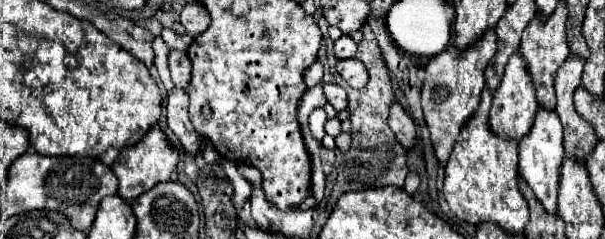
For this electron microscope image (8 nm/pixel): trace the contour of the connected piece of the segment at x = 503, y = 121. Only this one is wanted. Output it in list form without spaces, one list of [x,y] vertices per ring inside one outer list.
[[[516,52],[506,66],[500,90],[494,96],[490,116],[488,116],[488,126],[496,136],[500,136],[504,140],[508,140],[508,138],[510,140],[520,140],[522,136],[526,136],[530,132],[530,128],[534,124],[534,118],[536,118],[536,112],[538,112],[536,92],[534,92],[532,80],[528,80],[528,72],[524,70],[524,62],[520,62],[520,54]]]

